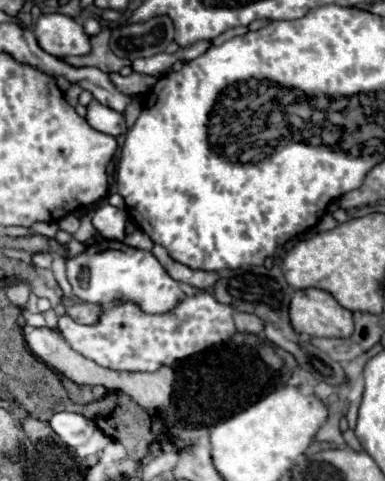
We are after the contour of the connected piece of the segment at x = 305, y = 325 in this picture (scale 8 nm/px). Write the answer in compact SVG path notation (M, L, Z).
M320 289L296 291L290 301L290 319L298 333L310 337L350 337L354 333L352 313Z

